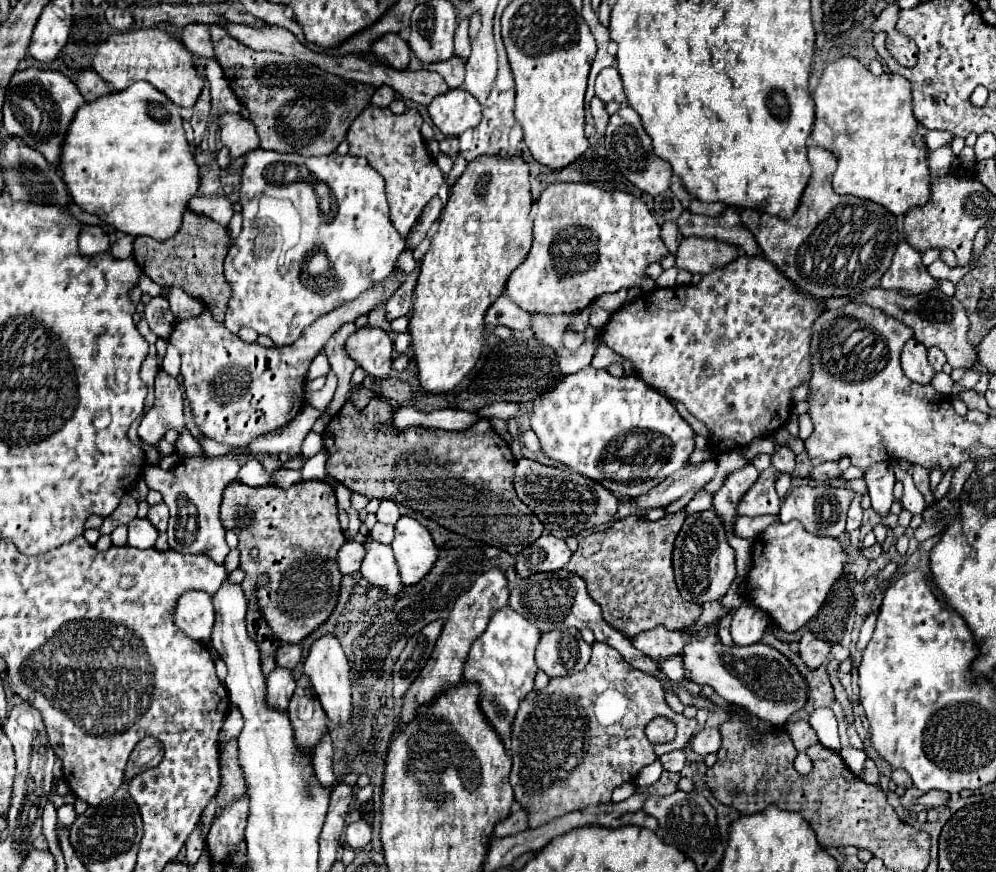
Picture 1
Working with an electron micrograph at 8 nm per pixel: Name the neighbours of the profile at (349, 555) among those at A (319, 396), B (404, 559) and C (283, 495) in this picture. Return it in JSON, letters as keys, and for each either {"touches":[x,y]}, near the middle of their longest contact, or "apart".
{"A":"apart","B":"apart","C":{"touches":[336,559]}}

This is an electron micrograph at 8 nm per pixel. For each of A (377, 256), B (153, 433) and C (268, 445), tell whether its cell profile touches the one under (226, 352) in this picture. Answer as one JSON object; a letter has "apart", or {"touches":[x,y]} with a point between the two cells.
{"A":{"touches":[317,320]},"B":{"touches":[181,385]},"C":{"touches":[279,428]}}

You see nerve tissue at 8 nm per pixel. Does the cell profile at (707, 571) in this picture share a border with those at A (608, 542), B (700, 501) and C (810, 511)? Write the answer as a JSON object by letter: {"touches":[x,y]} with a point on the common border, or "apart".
{"A":{"touches":[674,573]},"B":{"touches":[699,512]},"C":"apart"}

